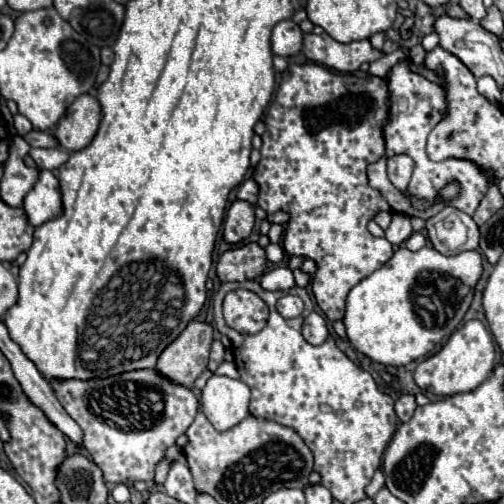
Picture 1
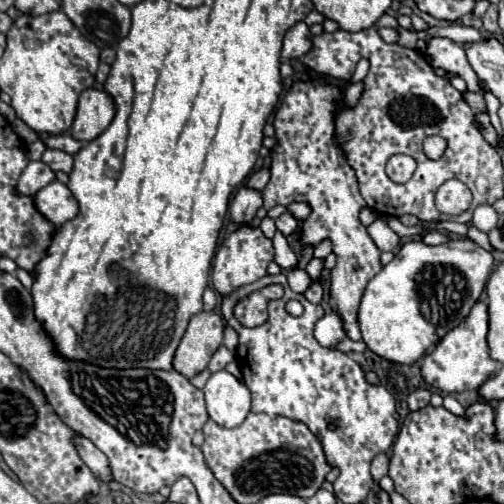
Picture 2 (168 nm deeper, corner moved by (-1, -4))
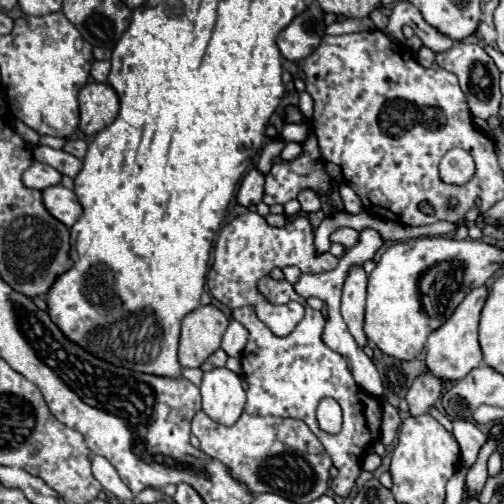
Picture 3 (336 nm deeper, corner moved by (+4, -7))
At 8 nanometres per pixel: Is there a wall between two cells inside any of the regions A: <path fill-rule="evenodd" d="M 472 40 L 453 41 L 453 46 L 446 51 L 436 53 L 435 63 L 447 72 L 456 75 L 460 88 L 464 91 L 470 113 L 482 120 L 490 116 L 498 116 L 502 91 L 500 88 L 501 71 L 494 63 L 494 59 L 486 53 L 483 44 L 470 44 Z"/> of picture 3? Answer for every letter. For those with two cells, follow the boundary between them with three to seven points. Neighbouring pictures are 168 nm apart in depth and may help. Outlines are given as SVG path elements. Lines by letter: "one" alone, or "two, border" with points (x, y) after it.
A: one

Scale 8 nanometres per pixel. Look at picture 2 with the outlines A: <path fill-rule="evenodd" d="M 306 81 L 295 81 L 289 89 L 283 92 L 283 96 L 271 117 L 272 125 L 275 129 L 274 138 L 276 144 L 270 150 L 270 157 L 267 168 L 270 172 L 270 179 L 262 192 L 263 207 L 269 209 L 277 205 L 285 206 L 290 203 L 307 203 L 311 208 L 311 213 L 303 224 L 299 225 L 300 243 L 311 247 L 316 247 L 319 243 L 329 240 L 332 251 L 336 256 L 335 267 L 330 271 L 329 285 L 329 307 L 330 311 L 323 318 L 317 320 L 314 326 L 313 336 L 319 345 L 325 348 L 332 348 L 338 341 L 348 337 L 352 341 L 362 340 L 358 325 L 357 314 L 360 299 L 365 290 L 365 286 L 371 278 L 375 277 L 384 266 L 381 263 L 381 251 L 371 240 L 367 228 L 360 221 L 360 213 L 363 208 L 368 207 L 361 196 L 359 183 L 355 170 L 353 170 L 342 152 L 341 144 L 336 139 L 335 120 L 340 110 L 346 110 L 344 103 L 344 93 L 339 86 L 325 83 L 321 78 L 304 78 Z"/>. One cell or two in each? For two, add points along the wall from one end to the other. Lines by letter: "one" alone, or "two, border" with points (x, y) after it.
A: two, border (329, 311), (333, 311), (338, 316), (346, 335)

